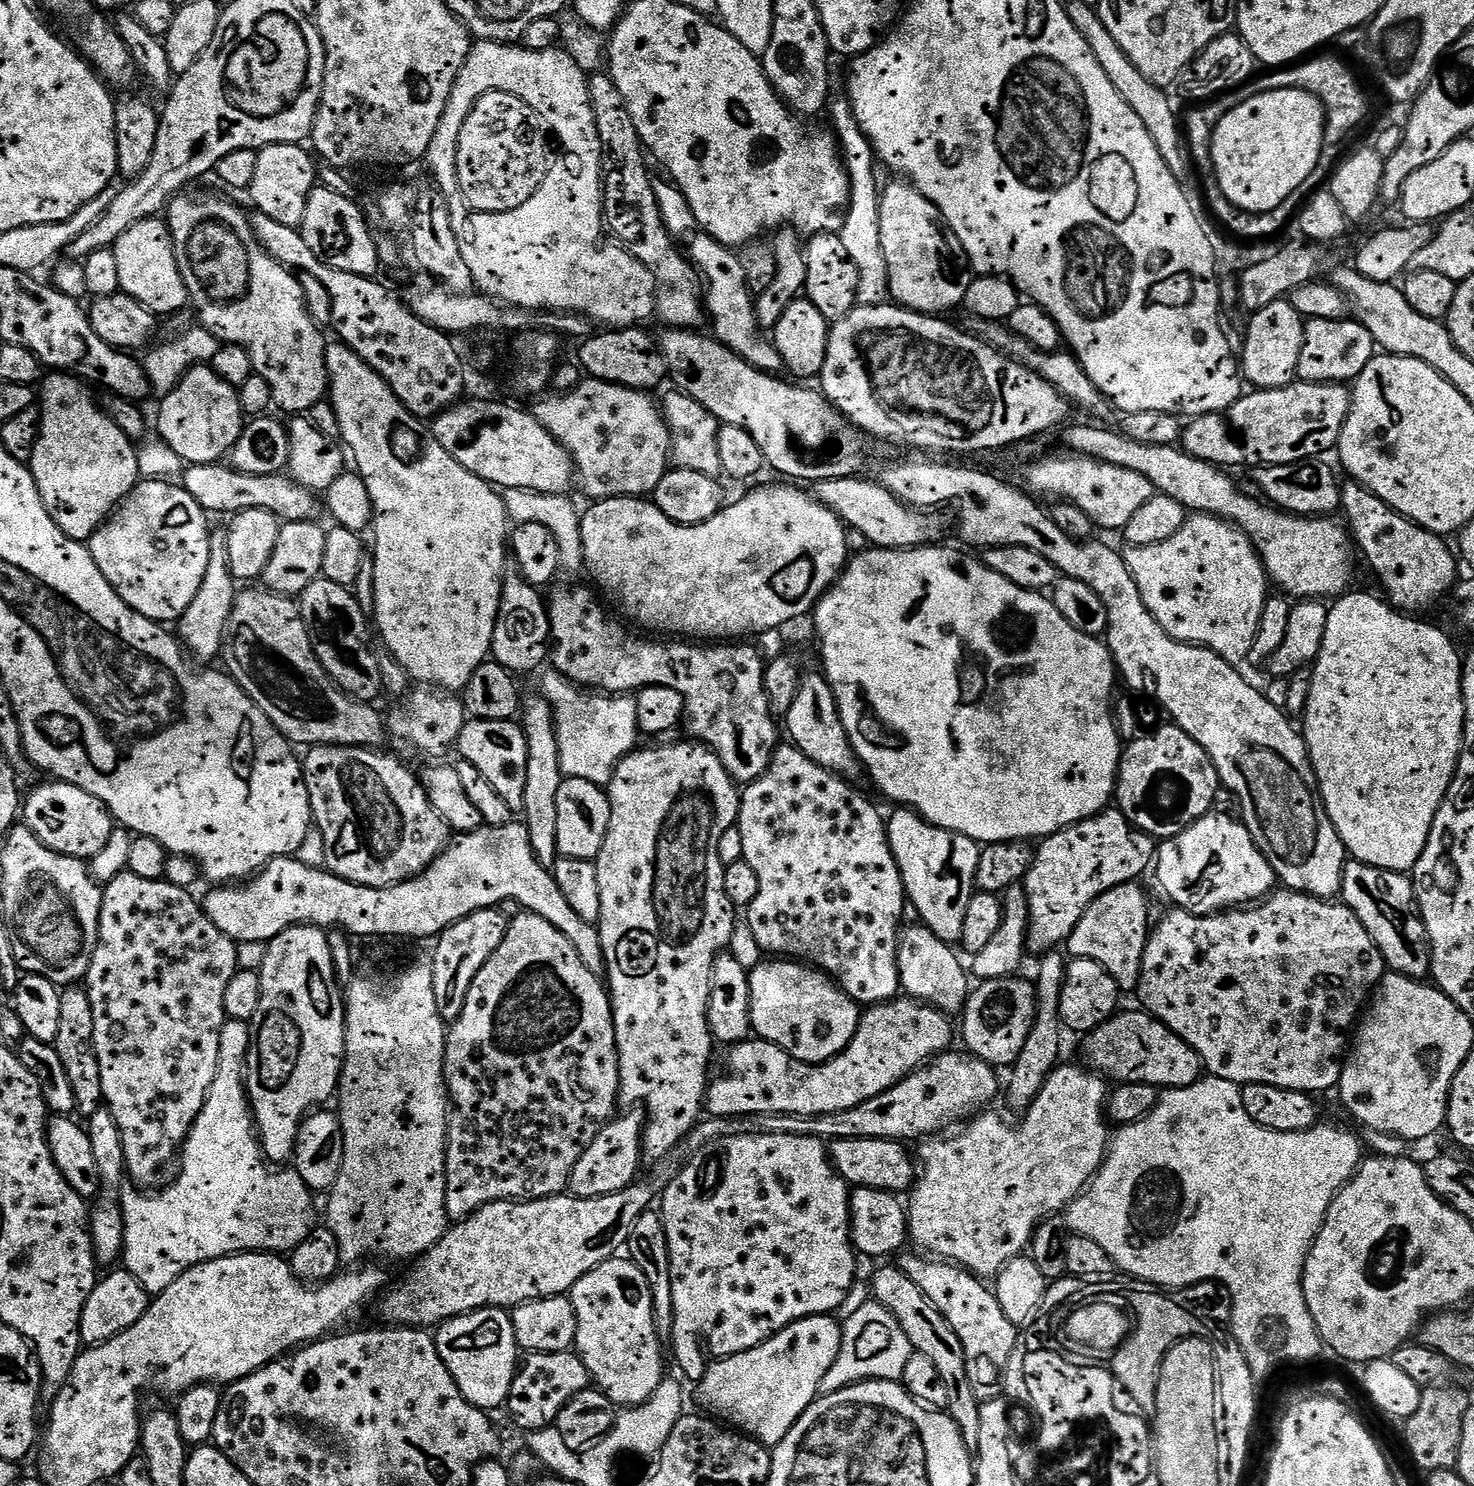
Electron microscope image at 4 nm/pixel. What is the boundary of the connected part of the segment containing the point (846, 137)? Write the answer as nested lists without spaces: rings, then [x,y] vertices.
[[[840,98],[840,100],[833,99],[830,104],[830,112],[832,108],[832,124],[834,135],[840,145],[840,150],[844,158],[844,167],[848,169],[848,181],[850,182],[850,190],[852,191],[852,201],[848,207],[848,217],[844,223],[844,228],[838,234],[842,238],[842,246],[846,246],[846,250],[850,253],[850,259],[854,261],[854,266],[858,266],[860,271],[860,285],[858,286],[858,301],[863,306],[874,306],[875,304],[889,303],[890,293],[888,290],[888,267],[886,266],[886,258],[882,254],[882,242],[880,241],[880,193],[882,191],[881,185],[876,185],[876,168],[878,169],[878,161],[875,152],[872,151],[872,143],[866,138],[864,131],[860,129],[860,123],[856,121],[856,116],[852,112],[852,106],[848,103],[847,99]]]

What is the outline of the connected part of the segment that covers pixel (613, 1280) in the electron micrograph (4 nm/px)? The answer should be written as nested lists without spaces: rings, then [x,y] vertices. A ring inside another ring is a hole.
[[[613,1258],[579,1280],[570,1299],[576,1315],[574,1351],[586,1366],[591,1383],[617,1406],[645,1404],[666,1379],[664,1352],[660,1349],[662,1333],[654,1322],[654,1302],[646,1274],[633,1260]]]

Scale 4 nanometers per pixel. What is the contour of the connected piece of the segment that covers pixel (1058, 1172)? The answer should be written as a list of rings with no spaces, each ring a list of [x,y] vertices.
[[[1067,1062],[1057,1066],[1050,1074],[1046,1086],[1038,1094],[1038,1098],[1028,1107],[1028,1111],[1023,1113],[1021,1120],[1024,1121],[1021,1122],[1020,1128],[1007,1124],[998,1113],[992,1112],[993,1110],[985,1110],[975,1118],[967,1121],[959,1129],[961,1132],[957,1136],[952,1136],[949,1140],[940,1140],[944,1138],[928,1138],[919,1145],[919,1148],[921,1148],[920,1156],[918,1152],[918,1160],[922,1165],[922,1175],[917,1179],[906,1200],[908,1235],[913,1245],[916,1243],[918,1247],[925,1248],[925,1250],[920,1249],[925,1253],[931,1254],[933,1257],[945,1262],[958,1264],[961,1268],[968,1269],[973,1276],[981,1278],[995,1278],[999,1276],[1002,1269],[1014,1257],[1025,1255],[1026,1249],[1032,1243],[1032,1236],[1036,1233],[1037,1227],[1045,1223],[1053,1214],[1063,1213],[1067,1209],[1068,1205],[1092,1183],[1092,1177],[1100,1171],[1101,1166],[1104,1164],[1104,1157],[1108,1154],[1110,1147],[1110,1131],[1108,1132],[1108,1128],[1110,1129],[1110,1124],[1106,1119],[1106,1105],[1110,1100],[1110,1088],[1107,1088],[1109,1085],[1106,1083],[1103,1075],[1097,1074],[1087,1067],[1084,1068],[1079,1068],[1076,1064],[1067,1064]]]

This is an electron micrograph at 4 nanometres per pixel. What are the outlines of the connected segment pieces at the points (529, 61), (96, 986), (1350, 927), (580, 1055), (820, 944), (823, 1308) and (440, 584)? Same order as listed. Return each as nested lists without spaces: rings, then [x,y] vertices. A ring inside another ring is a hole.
[[[495,40],[473,43],[452,88],[448,105],[434,134],[434,142],[430,142],[428,147],[426,165],[436,175],[435,187],[448,200],[454,234],[458,238],[458,250],[462,250],[462,258],[466,258],[466,266],[470,266],[473,285],[483,295],[491,296],[497,302],[512,304],[516,308],[545,312],[581,312],[597,325],[615,330],[640,326],[645,323],[643,320],[653,319],[656,310],[656,283],[646,266],[642,266],[627,250],[615,243],[603,244],[600,241],[600,231],[605,231],[606,221],[602,207],[600,143],[588,93],[588,81],[589,77],[578,68],[570,54],[563,50],[551,48],[545,52],[532,52],[523,46],[498,44]],[[488,92],[505,92],[526,102],[526,106],[530,106],[548,128],[550,126],[556,131],[556,136],[564,147],[564,153],[557,160],[555,157],[536,193],[522,202],[518,210],[509,212],[473,212],[465,204],[464,195],[458,186],[456,147],[460,131],[477,100]]]
[[[126,871],[103,885],[102,891],[104,897],[100,911],[98,942],[92,955],[92,965],[88,968],[86,987],[94,1010],[94,1050],[102,1074],[103,1103],[114,1118],[114,1122],[118,1122],[118,1134],[122,1134],[122,1154],[127,1179],[132,1179],[129,1181],[141,1190],[159,1190],[169,1183],[174,1172],[174,1161],[181,1155],[186,1138],[202,1106],[208,1101],[212,1083],[218,1074],[219,1034],[226,1021],[224,1014],[226,986],[230,986],[230,978],[234,978],[234,974],[238,971],[238,964],[236,964],[238,944],[226,934],[222,934],[222,930],[214,926],[214,922],[210,922],[210,918],[204,913],[201,901],[195,900],[189,889],[169,884],[165,879],[138,878],[133,872]]]
[[[1276,890],[1263,902],[1255,906],[1244,906],[1239,910],[1225,910],[1211,916],[1195,916],[1193,912],[1172,910],[1169,916],[1162,917],[1160,925],[1157,928],[1155,925],[1148,937],[1148,945],[1142,958],[1138,997],[1144,1003],[1141,1004],[1143,1011],[1155,1016],[1167,1028],[1174,1030],[1174,1034],[1185,1040],[1200,1055],[1205,1069],[1211,1075],[1241,1086],[1265,1084],[1317,1094],[1316,1092],[1324,1092],[1327,1088],[1335,1089],[1339,1085],[1346,1053],[1350,1048],[1350,1037],[1385,974],[1384,955],[1378,950],[1374,938],[1370,938],[1366,926],[1362,926],[1362,922],[1349,910],[1347,904],[1320,900],[1316,896],[1307,896],[1305,892]]]
[[[523,911],[508,921],[508,929],[494,954],[478,970],[474,982],[470,986],[470,994],[466,994],[466,1006],[462,1006],[462,1014],[451,1021],[444,1042],[444,1086],[448,1089],[450,1101],[450,1119],[448,1122],[448,1145],[446,1146],[446,1210],[448,1219],[459,1222],[467,1216],[473,1216],[482,1206],[493,1204],[499,1200],[541,1200],[568,1192],[570,1174],[574,1166],[578,1166],[578,1158],[586,1154],[586,1146],[598,1138],[601,1130],[609,1120],[617,1115],[616,1104],[620,1100],[620,1067],[618,1066],[618,1046],[612,998],[605,981],[586,970],[582,958],[578,958],[578,950],[570,946],[570,942],[557,928],[550,926],[546,918],[533,912]]]
[[[784,742],[776,749],[776,753],[772,755],[772,761],[768,769],[761,774],[757,780],[752,781],[743,789],[740,797],[740,818],[738,827],[742,834],[742,854],[747,864],[754,870],[754,874],[758,874],[758,898],[754,898],[754,902],[746,909],[746,923],[750,926],[750,930],[754,930],[754,938],[758,938],[758,946],[762,946],[765,954],[771,954],[776,958],[787,958],[793,962],[803,962],[805,965],[811,966],[829,976],[840,985],[840,989],[844,991],[850,999],[856,1001],[860,1006],[871,1006],[874,1004],[886,1004],[889,1000],[897,999],[898,993],[901,991],[900,987],[900,971],[898,970],[898,958],[896,957],[896,947],[900,945],[900,934],[902,931],[902,923],[900,919],[904,916],[904,908],[906,909],[906,897],[904,894],[904,883],[900,877],[900,871],[896,865],[894,854],[888,845],[888,830],[886,827],[885,817],[880,817],[880,812],[859,792],[858,789],[852,788],[849,781],[845,780],[843,776],[835,776],[830,770],[826,770],[822,766],[818,766],[814,762],[810,762],[810,758],[806,758],[806,754],[802,754],[791,743]]]
[[[749,1130],[749,1132],[737,1131],[731,1136],[722,1136],[715,1144],[707,1144],[705,1148],[700,1149],[691,1157],[692,1161],[688,1165],[681,1167],[676,1175],[672,1177],[672,1181],[668,1184],[668,1189],[664,1191],[664,1195],[658,1204],[658,1211],[666,1226],[666,1242],[670,1246],[670,1290],[674,1290],[674,1322],[672,1323],[672,1331],[670,1339],[672,1339],[672,1352],[676,1355],[676,1364],[680,1367],[679,1375],[685,1381],[698,1382],[706,1373],[708,1373],[708,1365],[710,1362],[723,1360],[725,1356],[733,1356],[734,1354],[742,1354],[746,1350],[756,1348],[760,1344],[764,1344],[771,1338],[780,1333],[783,1328],[789,1328],[796,1320],[805,1320],[811,1316],[826,1316],[835,1313],[842,1306],[842,1302],[846,1298],[846,1294],[852,1289],[853,1284],[857,1283],[856,1276],[856,1260],[858,1261],[858,1253],[852,1247],[852,1224],[850,1223],[850,1186],[843,1180],[832,1167],[829,1149],[826,1147],[825,1141],[814,1138],[813,1136],[795,1136],[794,1134],[782,1134],[781,1132],[758,1132]]]
[[[335,342],[336,344],[329,343],[327,345],[324,357],[326,358],[326,370],[328,371],[328,392],[330,393],[330,401],[337,412],[338,423],[341,426],[341,434],[339,439],[346,445],[347,451],[356,459],[354,464],[355,471],[359,472],[360,477],[366,482],[366,490],[370,490],[370,498],[372,499],[372,514],[374,517],[374,533],[376,532],[376,549],[371,549],[370,558],[374,562],[374,628],[380,636],[384,639],[387,655],[393,656],[401,666],[408,671],[409,677],[413,681],[416,680],[417,685],[431,686],[436,690],[443,690],[448,694],[456,694],[463,690],[464,687],[470,682],[470,674],[474,674],[474,670],[478,670],[478,666],[482,666],[489,659],[492,651],[492,639],[494,638],[494,626],[496,625],[496,619],[498,618],[498,606],[500,605],[500,595],[502,594],[502,586],[504,585],[504,577],[506,575],[506,567],[504,568],[504,552],[506,556],[506,549],[510,544],[510,521],[508,518],[508,511],[504,505],[503,495],[493,485],[487,484],[482,478],[478,478],[470,470],[466,470],[466,466],[462,466],[454,459],[450,454],[446,454],[446,450],[436,441],[435,436],[432,435],[429,425],[425,421],[421,420],[418,416],[413,416],[412,413],[406,410],[406,406],[402,406],[402,402],[396,399],[394,390],[390,390],[390,386],[385,380],[382,379],[379,374],[374,371],[370,365],[366,362],[362,362],[362,358],[358,358],[358,354],[353,348],[347,348],[342,342]]]

